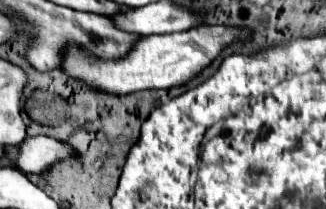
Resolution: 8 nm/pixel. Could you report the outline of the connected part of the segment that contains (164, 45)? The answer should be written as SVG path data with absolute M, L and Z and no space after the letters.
M200 25L184 33L148 35L142 37L126 57L112 61L88 59L80 47L74 47L66 55L62 71L94 89L116 95L142 89L172 89L186 85L196 75L200 75L224 51L224 45L232 45L236 37L240 37L240 33L236 33L236 29L224 29L224 25Z

